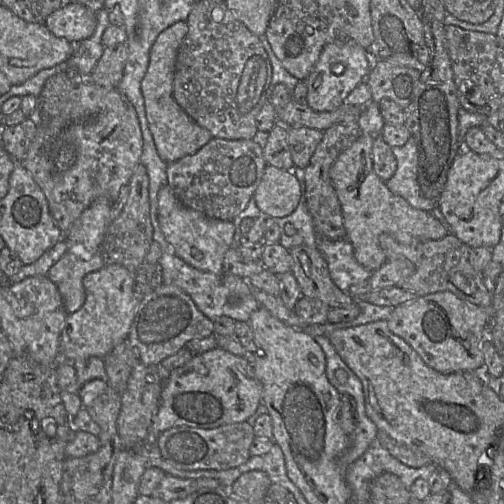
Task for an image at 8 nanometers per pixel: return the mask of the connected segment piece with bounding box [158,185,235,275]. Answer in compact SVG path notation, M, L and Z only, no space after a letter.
M169 185L163 186L158 193L158 220L166 240L187 264L217 275L224 272L224 256L233 246L235 234L233 221L211 218L186 207L178 200Z

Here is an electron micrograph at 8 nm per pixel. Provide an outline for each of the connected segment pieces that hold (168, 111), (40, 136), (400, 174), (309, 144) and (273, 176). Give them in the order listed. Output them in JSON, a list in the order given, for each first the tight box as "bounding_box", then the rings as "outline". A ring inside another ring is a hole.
[{"bounding_box":[141,21,213,164],"outline":[[[178,21],[158,35],[151,47],[148,68],[141,82],[148,126],[158,155],[167,164],[196,153],[213,138],[207,129],[185,113],[173,97],[177,53],[187,32],[187,21]]]},{"bounding_box":[22,79,143,233],"outline":[[[89,79],[77,88],[77,102],[68,116],[54,117],[48,126],[41,126],[32,141],[22,164],[44,192],[49,210],[57,226],[67,233],[82,212],[99,197],[116,201],[122,186],[129,184],[131,177],[140,163],[143,137],[134,106],[118,89],[96,85]],[[65,143],[73,143],[77,148],[77,160],[73,167],[64,173],[56,170],[55,159],[59,148]]]},{"bounding_box":[386,136,448,230],"outline":[[[411,136],[405,145],[392,147],[397,160],[397,169],[386,185],[388,189],[404,198],[412,207],[430,211],[433,216],[448,230],[447,221],[437,207],[437,202],[422,196],[417,180],[418,175],[418,148],[415,139]]]},{"bounding_box":[287,127,323,168],"outline":[[[308,127],[288,128],[287,143],[295,167],[305,168],[323,138],[323,131]]]},{"bounding_box":[254,165,301,218],"outline":[[[267,165],[254,193],[260,211],[272,218],[283,218],[297,208],[301,197],[300,183],[295,174]]]}]

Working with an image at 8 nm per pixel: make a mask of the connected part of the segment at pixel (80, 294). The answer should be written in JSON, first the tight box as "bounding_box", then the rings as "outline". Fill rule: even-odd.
{"bounding_box":[47,244,106,314],"outline":[[[68,244],[69,251],[53,265],[47,277],[57,286],[68,314],[78,311],[84,304],[86,293],[83,278],[100,270],[106,265],[106,258],[102,253],[97,253],[89,260],[80,257],[76,245]]]}

